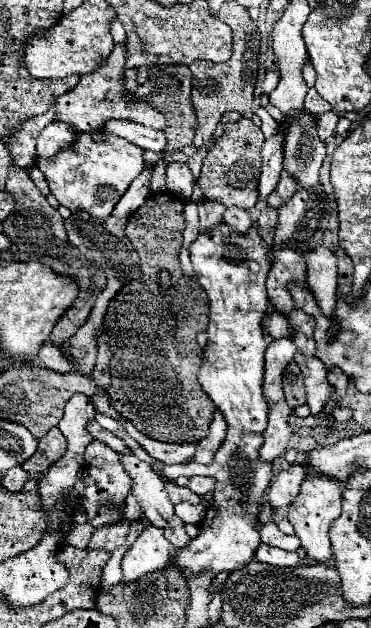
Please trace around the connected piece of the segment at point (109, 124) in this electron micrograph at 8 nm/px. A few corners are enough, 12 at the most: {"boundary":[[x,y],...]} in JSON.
{"boundary":[[105,121],[103,129],[149,149],[165,149],[165,133],[131,121]]}

